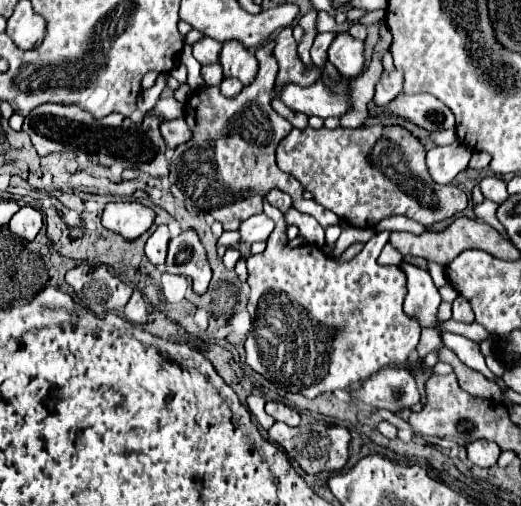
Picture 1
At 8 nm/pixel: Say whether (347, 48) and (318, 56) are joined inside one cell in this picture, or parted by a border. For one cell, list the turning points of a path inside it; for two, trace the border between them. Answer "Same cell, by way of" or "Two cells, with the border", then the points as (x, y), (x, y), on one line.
Two cells, with the border (328, 60), (328, 49), (330, 48), (332, 41), (334, 41), (334, 39), (338, 36), (339, 33)

